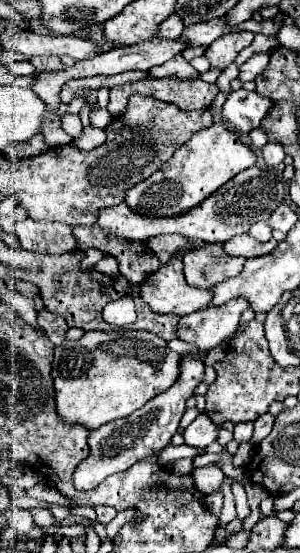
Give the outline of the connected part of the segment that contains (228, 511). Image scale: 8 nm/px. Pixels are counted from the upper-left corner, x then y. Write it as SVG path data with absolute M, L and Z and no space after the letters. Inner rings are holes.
M224 482L222 484L222 492L224 492L224 506L220 510L220 516L218 516L218 528L220 526L226 526L228 522L232 522L236 518L236 510L234 510L234 496L232 496L232 490L230 486Z

